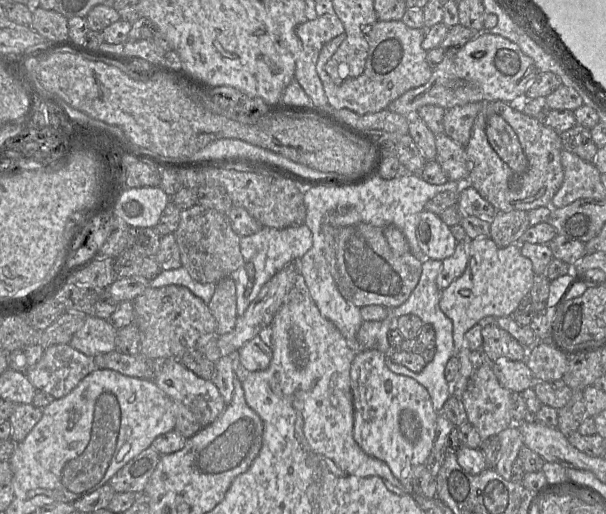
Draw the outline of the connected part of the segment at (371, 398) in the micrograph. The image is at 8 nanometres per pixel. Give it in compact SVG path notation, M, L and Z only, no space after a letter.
M377 349L357 352L351 364L350 381L354 407L353 434L358 445L367 454L384 461L401 484L414 484L425 465L435 442L436 420L430 395L414 379L393 373L386 366L386 355Z

